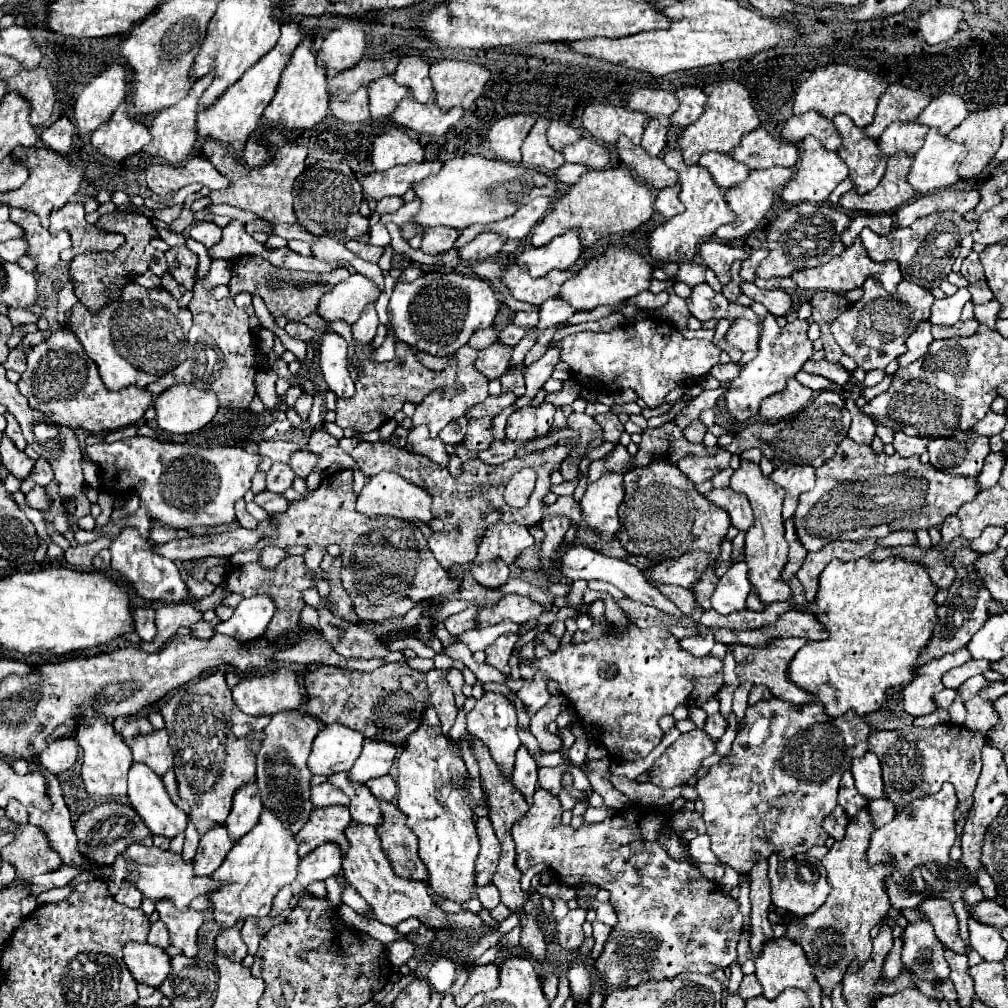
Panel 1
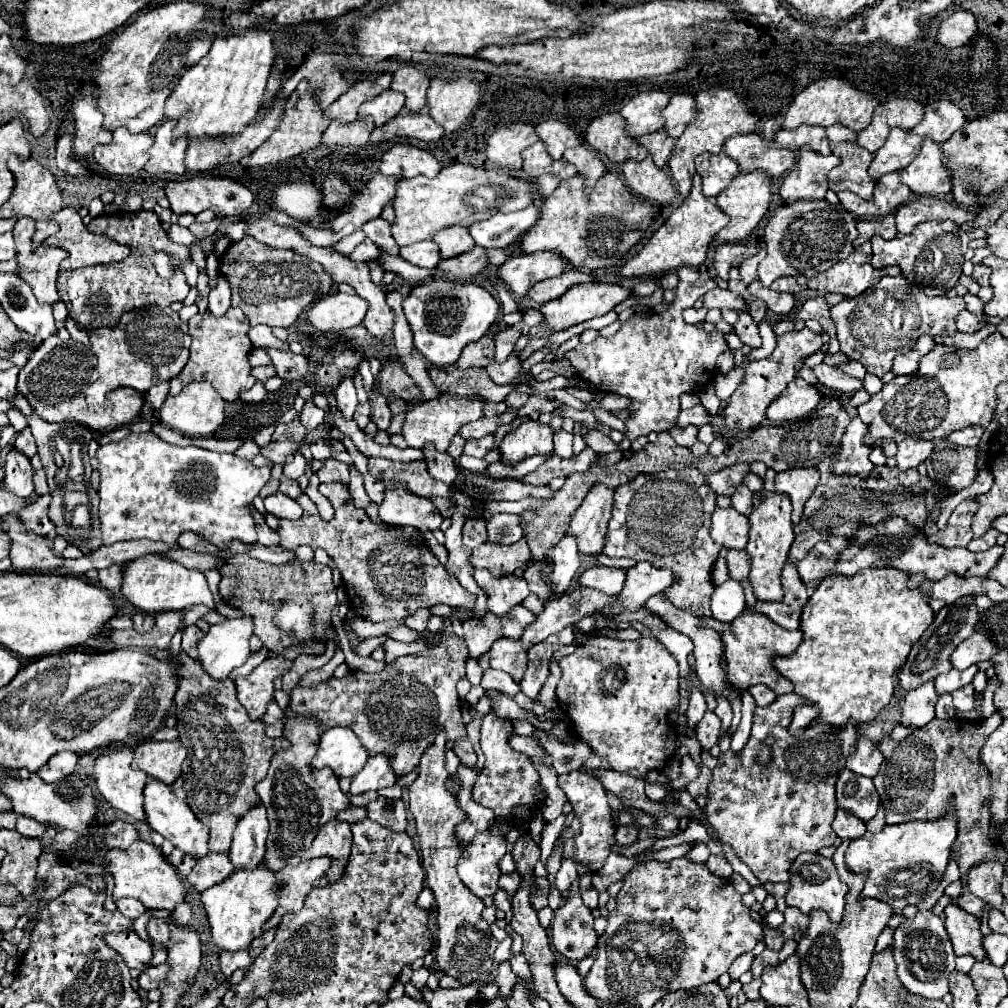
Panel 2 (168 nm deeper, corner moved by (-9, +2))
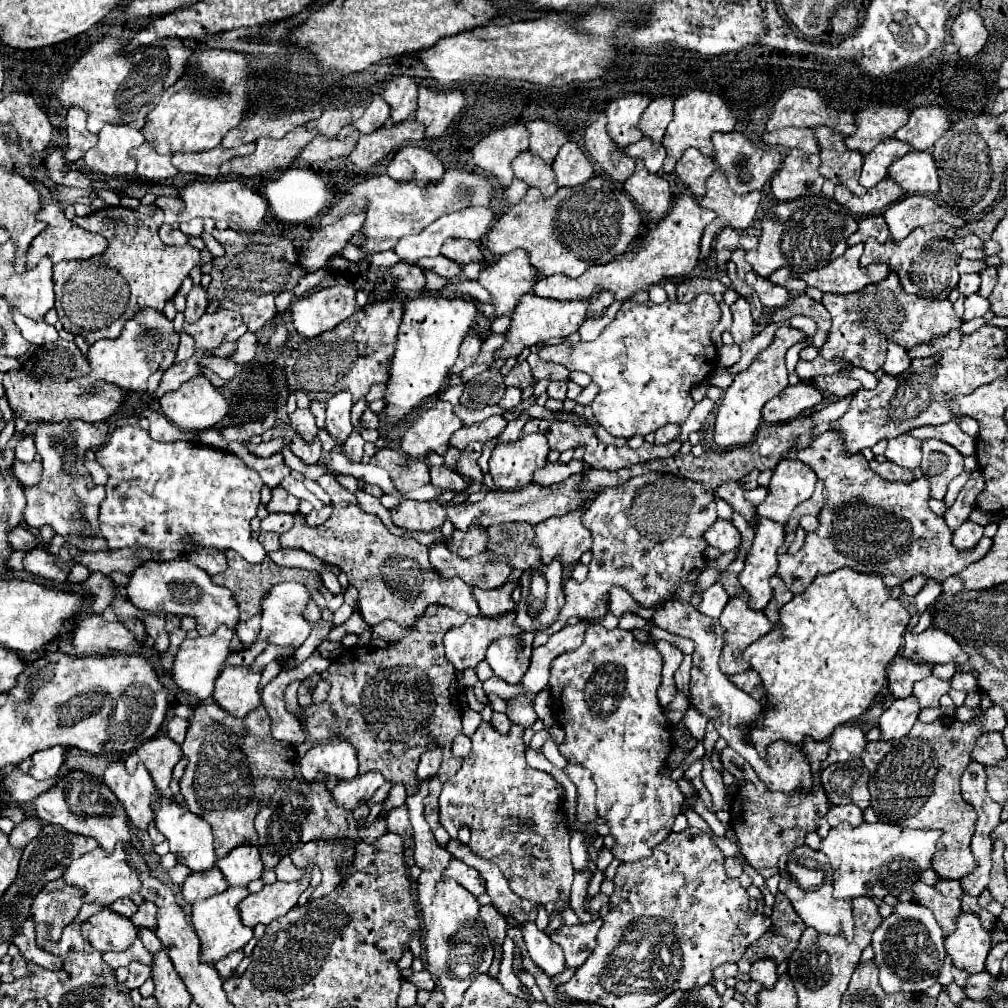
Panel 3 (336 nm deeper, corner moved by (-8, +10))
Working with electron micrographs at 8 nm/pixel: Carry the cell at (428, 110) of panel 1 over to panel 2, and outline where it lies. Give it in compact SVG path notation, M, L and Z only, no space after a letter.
M401 110L395 118L391 118L385 126L375 128L371 132L369 144L389 142L397 138L413 138L423 142L435 142L443 136L443 128L429 118L429 114L417 114Z

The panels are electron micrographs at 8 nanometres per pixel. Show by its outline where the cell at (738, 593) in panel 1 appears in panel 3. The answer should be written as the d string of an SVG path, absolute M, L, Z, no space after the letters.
M714 584L714 586L710 586L708 590L704 590L704 594L702 594L702 604L700 604L698 610L700 610L702 614L706 614L706 616L720 618L720 614L722 614L722 610L726 608L728 600L730 600L730 596L728 596L728 592L724 590L724 586L722 586L722 584Z

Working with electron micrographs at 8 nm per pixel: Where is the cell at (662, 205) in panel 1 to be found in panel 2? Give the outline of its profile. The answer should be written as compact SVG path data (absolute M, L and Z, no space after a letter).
M711 88L703 90L695 96L697 104L697 116L693 122L687 124L683 134L677 138L675 148L669 156L669 170L673 180L677 180L677 188L681 192L681 198L687 198L691 190L691 178L693 178L693 160L703 152L719 154L723 150L723 142L733 134L749 134L753 132L755 118L749 114L747 106L741 102L741 98L731 88Z

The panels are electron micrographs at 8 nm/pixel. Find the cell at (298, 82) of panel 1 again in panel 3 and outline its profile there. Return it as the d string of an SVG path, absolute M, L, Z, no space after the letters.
M298 126L296 130L288 132L284 138L258 138L256 152L248 156L236 156L222 164L220 174L240 174L240 176L256 176L268 174L276 178L276 170L288 168L288 164L304 150L308 142L318 136L318 130L308 130L306 126Z

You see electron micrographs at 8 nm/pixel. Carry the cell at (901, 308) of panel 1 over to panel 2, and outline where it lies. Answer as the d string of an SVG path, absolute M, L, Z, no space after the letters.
M885 276L871 290L859 294L859 298L845 298L831 306L831 318L837 326L841 352L851 360L861 362L869 374L883 378L891 370L893 358L911 350L921 334L942 337L955 334L955 319L959 312L969 310L973 314L983 314L983 306L985 304L973 294L929 298L919 290L909 288L907 292L907 280L903 276Z

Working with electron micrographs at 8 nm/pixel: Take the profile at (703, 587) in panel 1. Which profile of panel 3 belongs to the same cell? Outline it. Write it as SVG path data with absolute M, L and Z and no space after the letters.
M648 472L644 476L632 478L620 486L602 490L590 504L590 508L582 514L582 524L592 530L592 562L588 578L582 584L574 580L566 580L564 584L565 602L556 618L556 622L535 634L533 646L544 644L554 632L562 630L569 618L577 616L582 619L601 621L606 614L604 600L610 592L612 584L620 584L626 588L642 606L666 602L666 600L682 600L686 604L698 606L702 602L702 592L696 592L696 580L706 570L708 560L704 558L704 550L708 542L704 540L704 532L716 522L716 496L704 490L702 482L694 482L684 476L668 474L668 472Z

